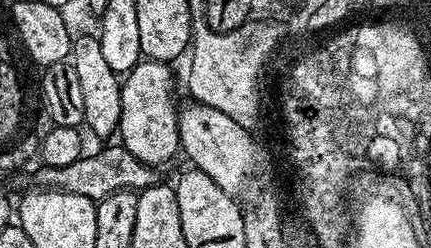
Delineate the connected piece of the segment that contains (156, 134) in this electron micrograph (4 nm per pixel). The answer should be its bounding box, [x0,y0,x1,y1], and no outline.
[119,59,181,166]

